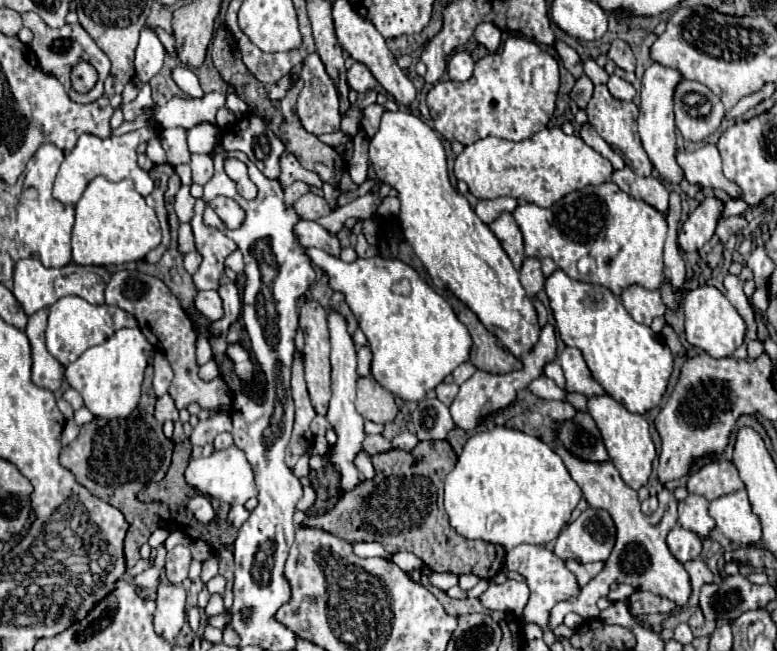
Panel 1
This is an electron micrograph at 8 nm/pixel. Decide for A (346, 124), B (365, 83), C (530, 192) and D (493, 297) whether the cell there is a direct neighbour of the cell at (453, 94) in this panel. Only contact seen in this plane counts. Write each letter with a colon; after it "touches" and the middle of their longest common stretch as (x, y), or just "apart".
A: apart
B: apart
C: touches (508, 140)
D: touches (434, 130)

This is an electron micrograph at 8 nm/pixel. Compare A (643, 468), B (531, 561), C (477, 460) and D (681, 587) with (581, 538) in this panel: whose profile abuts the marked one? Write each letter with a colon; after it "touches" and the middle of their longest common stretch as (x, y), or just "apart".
A: apart
B: touches (557, 555)
C: touches (559, 534)
D: touches (613, 524)

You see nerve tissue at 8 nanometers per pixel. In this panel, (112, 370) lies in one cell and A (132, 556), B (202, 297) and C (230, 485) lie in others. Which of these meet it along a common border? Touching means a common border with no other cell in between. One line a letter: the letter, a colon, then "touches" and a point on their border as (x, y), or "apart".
A: touches (137, 403)
B: apart
C: apart

